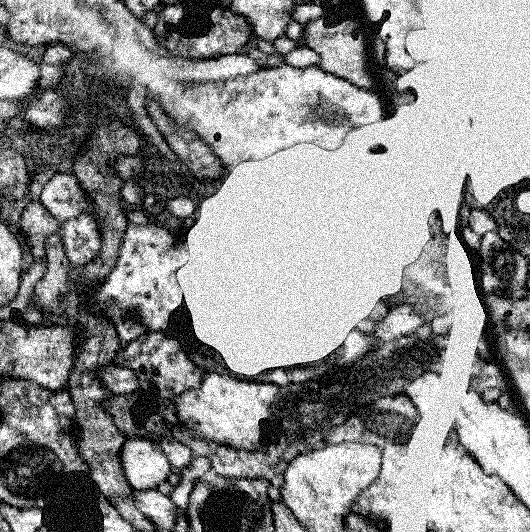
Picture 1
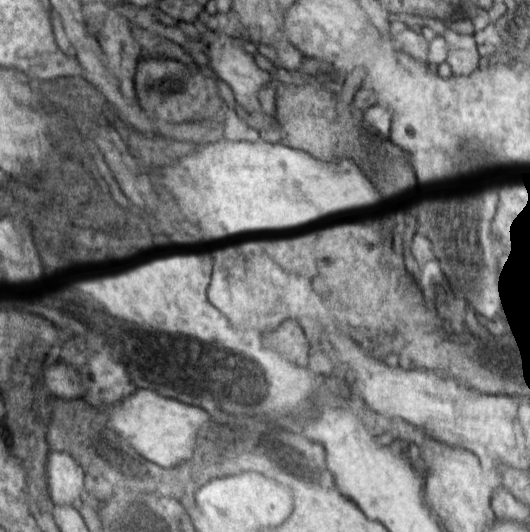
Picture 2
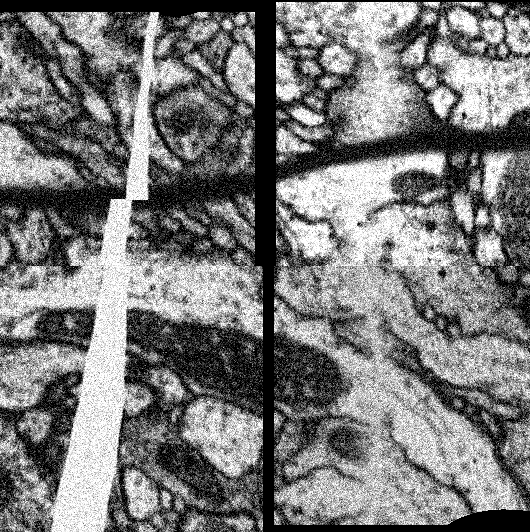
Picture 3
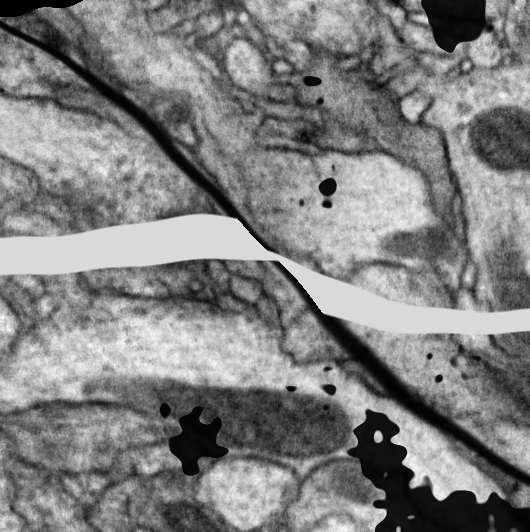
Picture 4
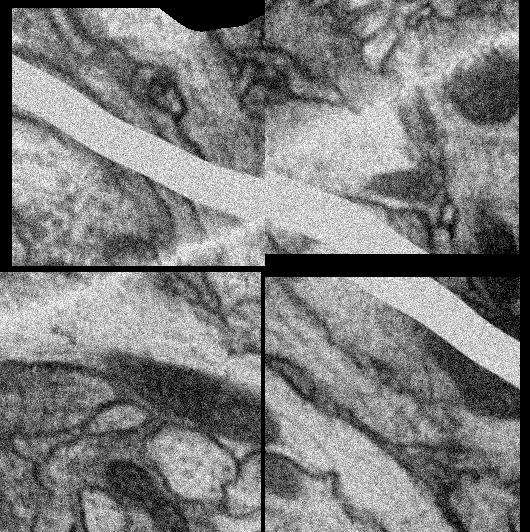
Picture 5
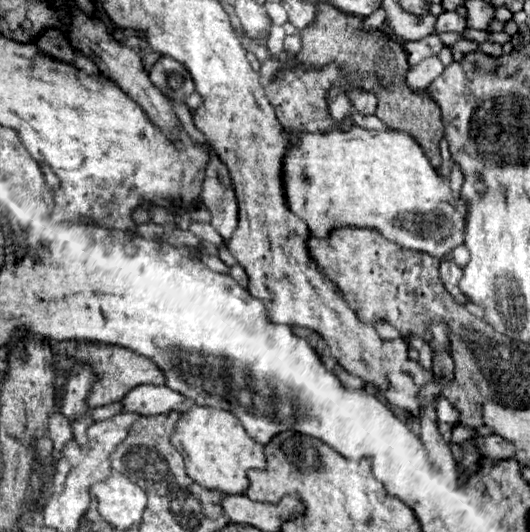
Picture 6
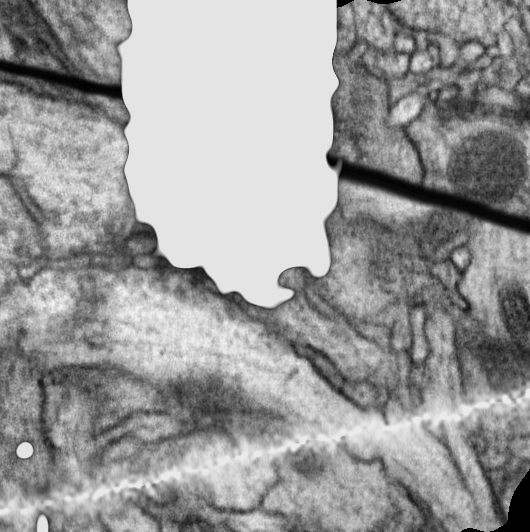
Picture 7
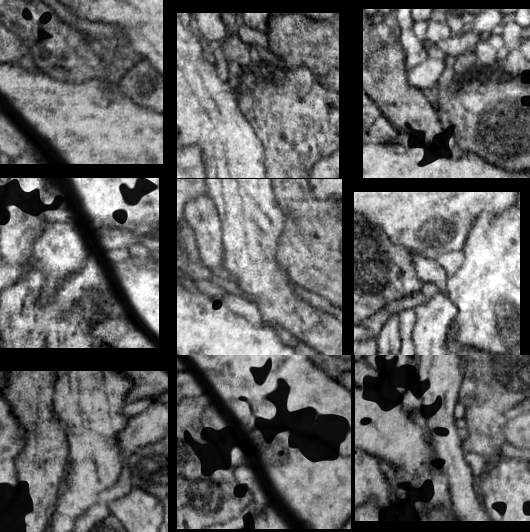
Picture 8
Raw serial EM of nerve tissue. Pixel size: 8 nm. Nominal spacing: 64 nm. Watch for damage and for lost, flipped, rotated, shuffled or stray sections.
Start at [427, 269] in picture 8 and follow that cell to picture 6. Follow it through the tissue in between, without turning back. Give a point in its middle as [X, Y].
[450, 273]

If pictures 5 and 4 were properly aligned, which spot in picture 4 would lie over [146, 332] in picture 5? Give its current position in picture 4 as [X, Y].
[202, 358]

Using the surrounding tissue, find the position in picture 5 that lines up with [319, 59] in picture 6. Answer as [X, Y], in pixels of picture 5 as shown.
[275, 36]

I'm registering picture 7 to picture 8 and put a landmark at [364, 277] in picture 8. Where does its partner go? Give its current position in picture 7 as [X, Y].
[374, 272]

